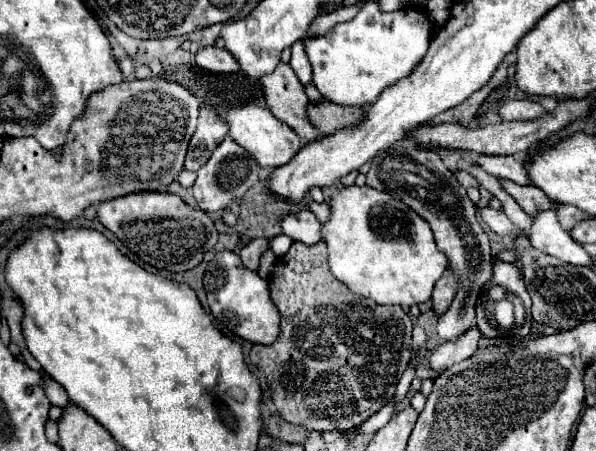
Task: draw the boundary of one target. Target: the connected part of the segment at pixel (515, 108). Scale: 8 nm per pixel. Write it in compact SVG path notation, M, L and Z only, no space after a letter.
M510 100L500 108L502 120L536 120L548 114L548 110L532 100Z

